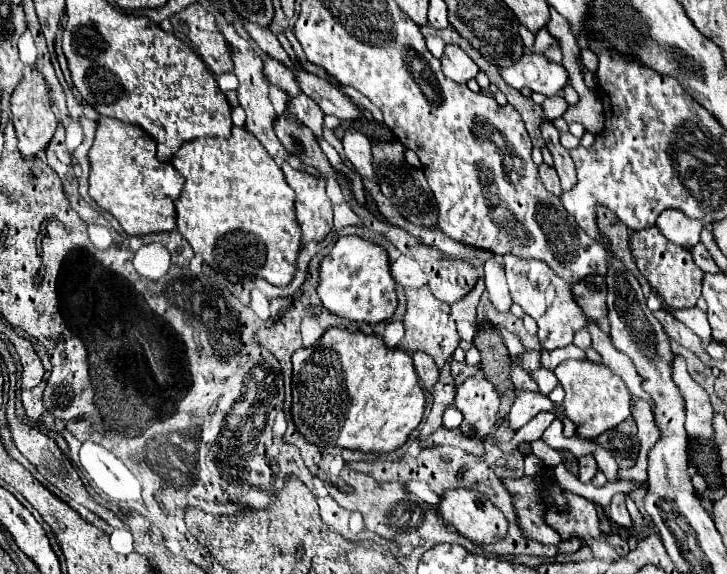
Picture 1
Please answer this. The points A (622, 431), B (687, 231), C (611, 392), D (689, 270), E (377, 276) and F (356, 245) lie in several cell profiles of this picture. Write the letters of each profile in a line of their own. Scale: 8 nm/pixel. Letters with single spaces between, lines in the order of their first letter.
A
B
C
D
E F

